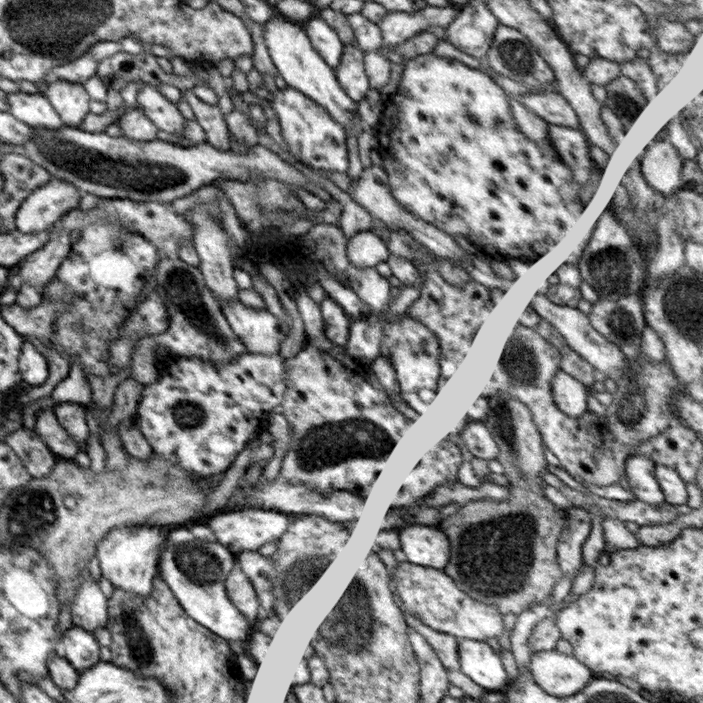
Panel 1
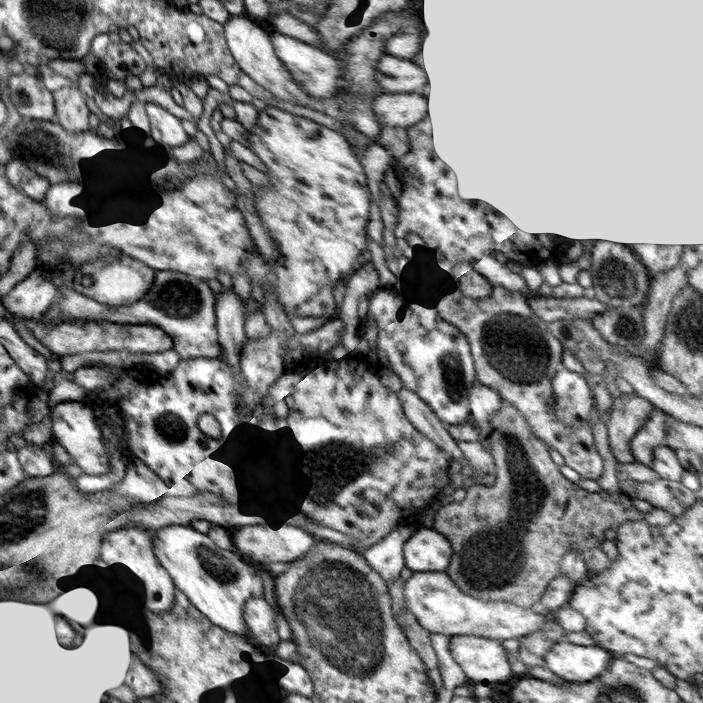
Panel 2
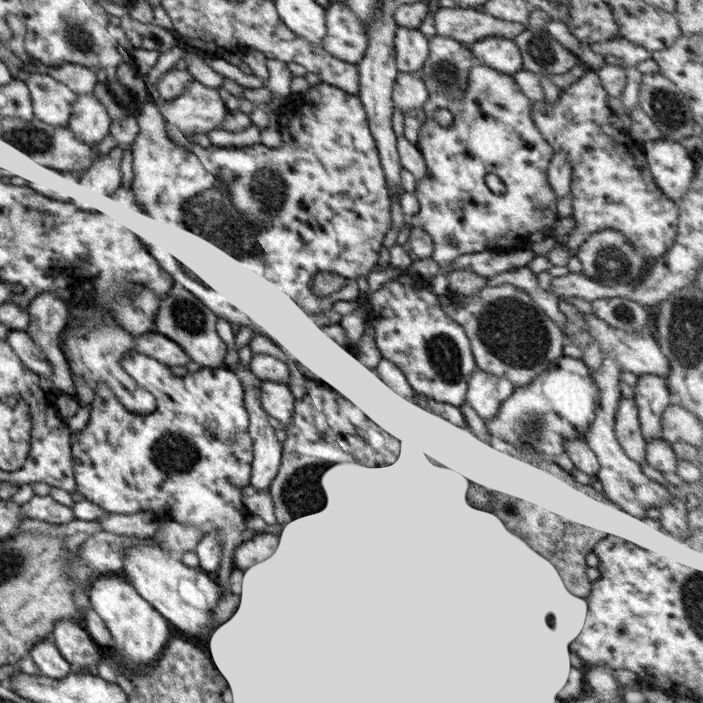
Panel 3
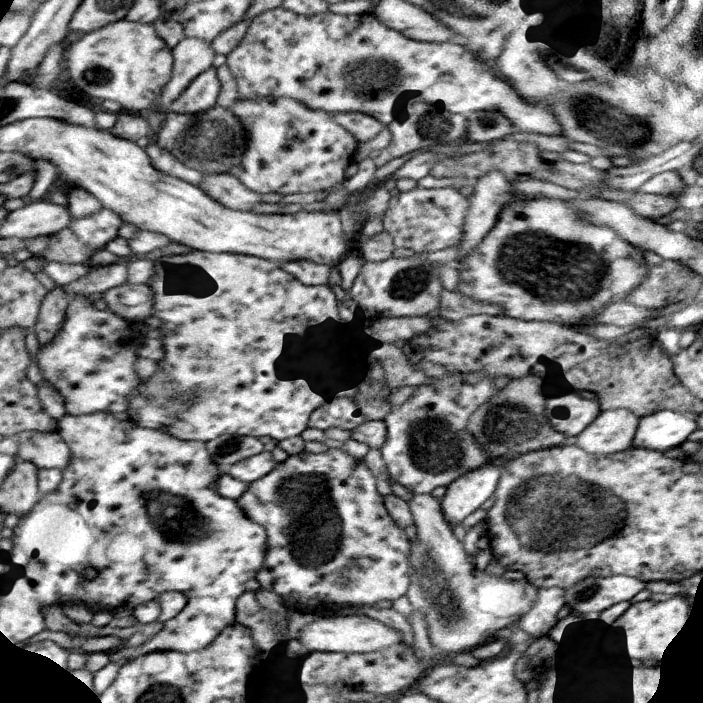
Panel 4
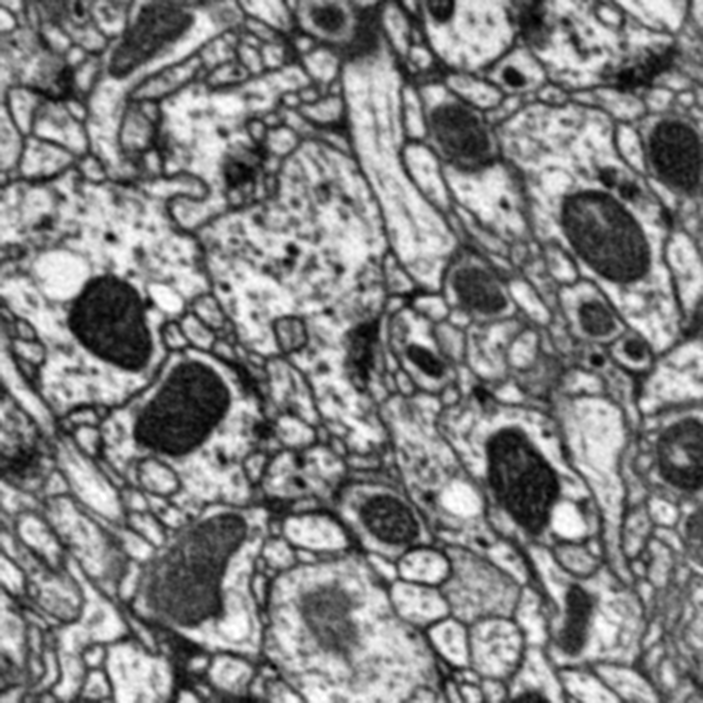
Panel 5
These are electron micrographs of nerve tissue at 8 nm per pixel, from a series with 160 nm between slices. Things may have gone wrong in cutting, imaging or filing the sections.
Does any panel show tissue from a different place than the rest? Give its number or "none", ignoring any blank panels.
none

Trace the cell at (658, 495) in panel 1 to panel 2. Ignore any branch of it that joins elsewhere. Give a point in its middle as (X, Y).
(654, 434)

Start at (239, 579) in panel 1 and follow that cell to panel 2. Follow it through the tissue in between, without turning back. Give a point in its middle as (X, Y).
(260, 619)

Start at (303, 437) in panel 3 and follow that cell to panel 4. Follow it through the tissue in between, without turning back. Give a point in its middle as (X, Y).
(427, 443)

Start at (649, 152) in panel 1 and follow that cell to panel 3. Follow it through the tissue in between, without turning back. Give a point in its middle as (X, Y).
(671, 163)

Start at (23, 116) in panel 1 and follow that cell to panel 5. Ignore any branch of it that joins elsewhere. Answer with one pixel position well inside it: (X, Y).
(52, 122)

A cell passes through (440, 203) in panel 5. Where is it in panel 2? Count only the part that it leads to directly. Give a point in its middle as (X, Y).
(399, 110)

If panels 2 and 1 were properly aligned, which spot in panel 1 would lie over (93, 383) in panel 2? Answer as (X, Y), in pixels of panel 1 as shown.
(97, 377)

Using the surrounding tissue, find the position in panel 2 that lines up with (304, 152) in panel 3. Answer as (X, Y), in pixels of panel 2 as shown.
(276, 178)

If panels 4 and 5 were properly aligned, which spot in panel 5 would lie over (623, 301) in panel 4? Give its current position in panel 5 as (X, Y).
(538, 532)

